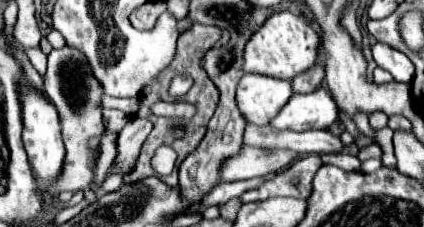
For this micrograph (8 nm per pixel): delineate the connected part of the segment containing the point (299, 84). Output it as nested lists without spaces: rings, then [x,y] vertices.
[[[316,63],[314,67],[306,69],[292,81],[294,93],[310,93],[314,91],[314,87],[322,83],[322,79],[324,79],[324,63]]]

